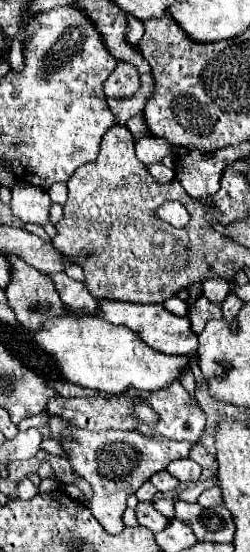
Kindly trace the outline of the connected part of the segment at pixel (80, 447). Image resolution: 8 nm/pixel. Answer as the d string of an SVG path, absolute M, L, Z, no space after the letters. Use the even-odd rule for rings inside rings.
M51 417L49 425L53 439L57 439L59 433L69 433L73 437L63 441L61 445L69 455L67 459L73 465L73 471L79 477L87 479L93 487L93 499L85 503L87 509L111 535L117 535L125 529L123 511L127 509L127 497L135 493L153 473L165 469L171 461L189 457L189 451L193 447L193 443L169 441L163 437L145 437L137 431L75 431L75 427L67 427L65 423L59 423L55 417Z

